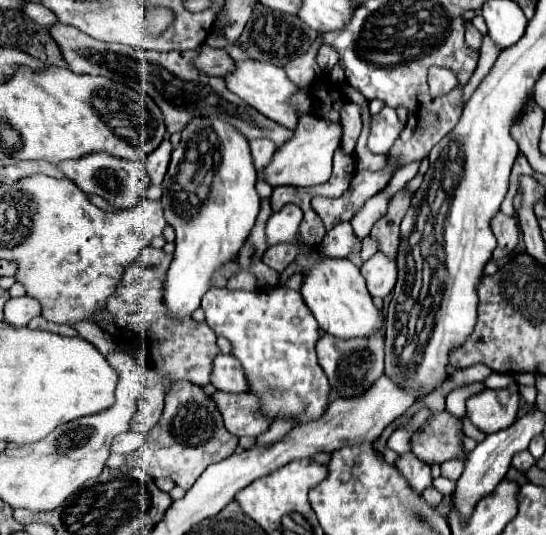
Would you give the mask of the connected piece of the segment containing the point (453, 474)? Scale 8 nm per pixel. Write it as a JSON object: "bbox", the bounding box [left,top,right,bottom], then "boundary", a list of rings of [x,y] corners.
{"bbox":[441,458,465,480],"boundary":[[[465,458],[443,462],[441,464],[441,476],[449,478],[449,480],[457,480],[461,476],[461,472],[463,472],[463,464],[465,464]]]}

